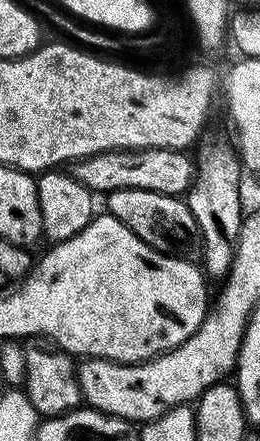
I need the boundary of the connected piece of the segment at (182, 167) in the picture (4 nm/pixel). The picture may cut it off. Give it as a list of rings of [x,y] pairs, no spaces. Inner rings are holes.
[[[119,148],[87,156],[74,164],[74,175],[94,194],[114,190],[150,190],[163,196],[183,197],[196,178],[197,165],[179,148]]]

